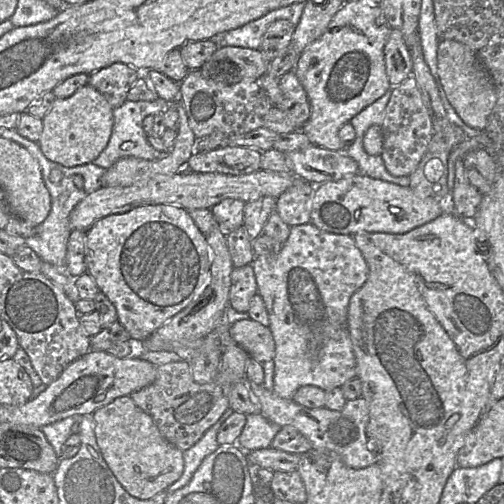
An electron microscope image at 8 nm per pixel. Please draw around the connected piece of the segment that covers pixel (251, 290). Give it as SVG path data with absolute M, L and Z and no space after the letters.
M252 264L233 267L229 306L238 312L248 312L253 296L257 293L257 283Z

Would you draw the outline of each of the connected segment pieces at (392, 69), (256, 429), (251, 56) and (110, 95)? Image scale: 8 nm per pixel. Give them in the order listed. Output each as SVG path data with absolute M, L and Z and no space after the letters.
M391 30L384 46L384 60L391 85L400 85L412 74L411 51L399 30Z
M248 414L236 444L246 452L269 448L280 429L280 425L269 421L261 414Z
M220 45L200 70L206 78L232 85L259 79L269 64L259 49Z
M113 63L89 75L89 86L98 90L112 108L122 105L143 72L124 63Z

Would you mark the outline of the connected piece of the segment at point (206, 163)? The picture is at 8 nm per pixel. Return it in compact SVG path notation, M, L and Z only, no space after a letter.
M241 146L193 152L182 171L244 175L261 169L261 154L258 149Z

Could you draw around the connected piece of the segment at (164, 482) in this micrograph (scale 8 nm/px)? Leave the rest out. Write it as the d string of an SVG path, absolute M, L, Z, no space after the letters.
M122 396L93 413L94 432L104 460L133 497L148 500L176 482L184 470L183 451L168 442L153 419L130 396Z

